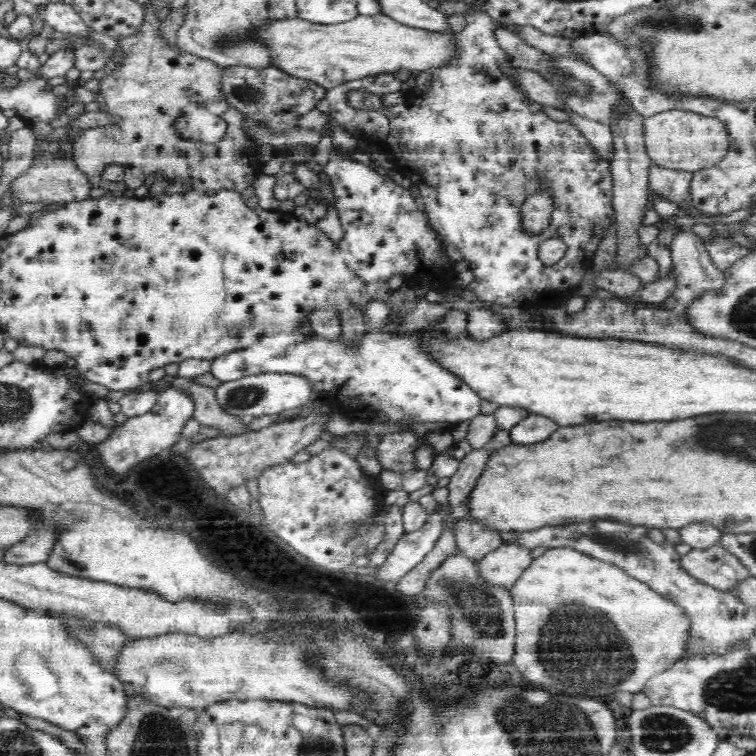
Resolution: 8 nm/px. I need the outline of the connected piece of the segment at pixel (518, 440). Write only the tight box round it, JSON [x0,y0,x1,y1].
[510,414,560,445]

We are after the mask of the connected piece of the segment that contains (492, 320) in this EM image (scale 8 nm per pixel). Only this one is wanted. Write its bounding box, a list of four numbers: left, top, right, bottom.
[466,308,504,342]

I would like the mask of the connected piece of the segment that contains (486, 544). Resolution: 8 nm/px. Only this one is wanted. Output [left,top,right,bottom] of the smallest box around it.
[455,518,504,563]

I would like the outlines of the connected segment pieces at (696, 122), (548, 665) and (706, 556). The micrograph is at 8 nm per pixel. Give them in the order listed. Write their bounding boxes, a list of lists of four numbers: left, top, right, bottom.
[[644,110,730,172],[510,548,693,696],[682,544,750,591]]

